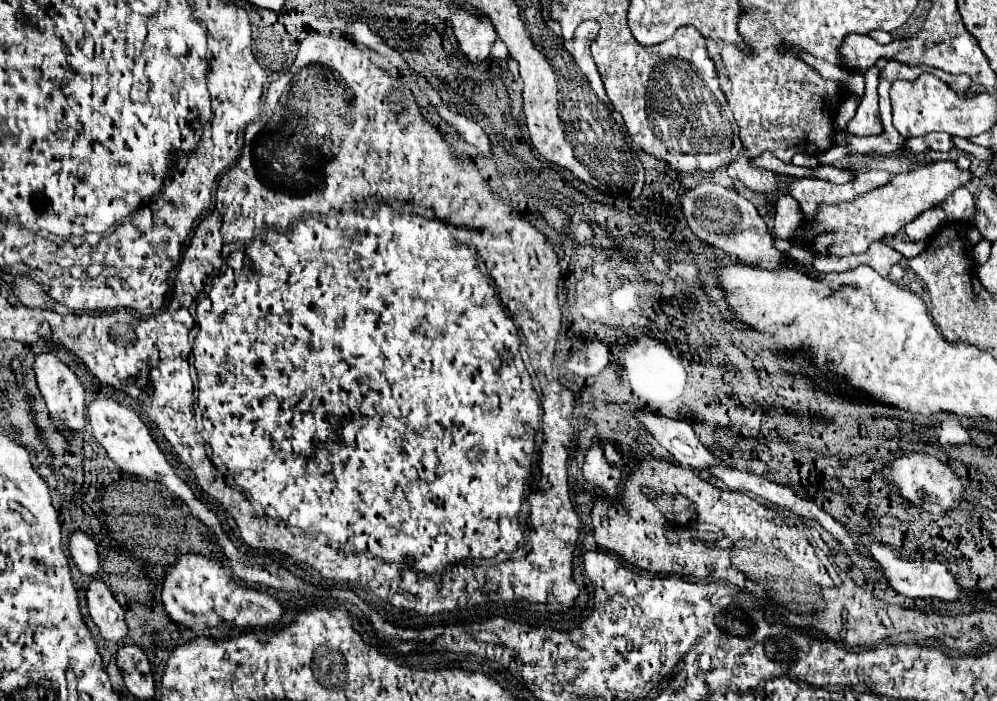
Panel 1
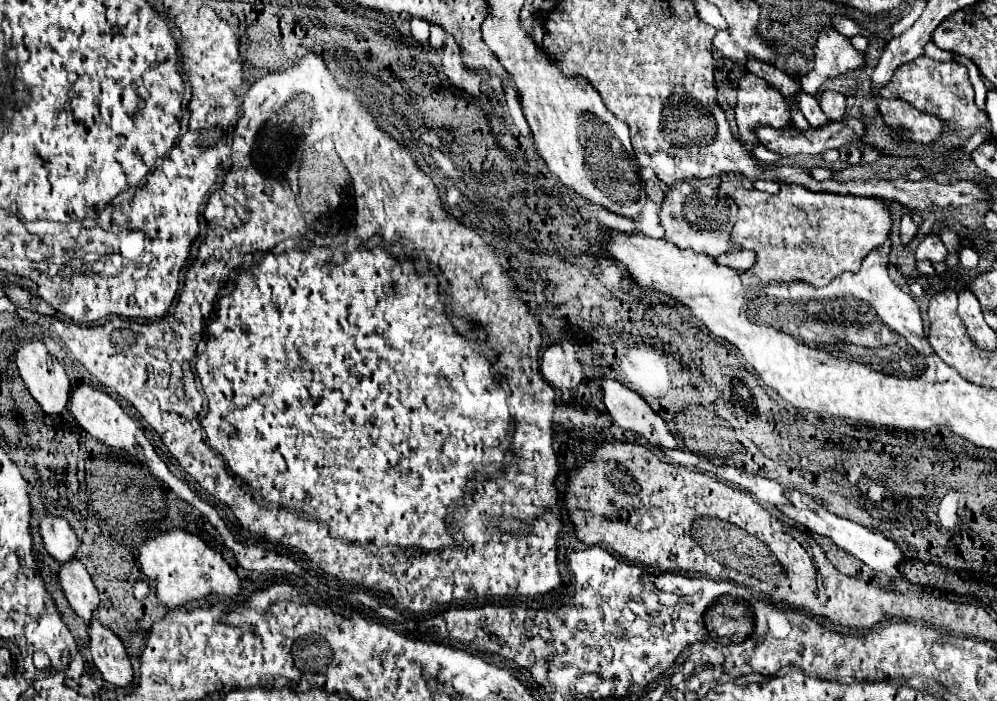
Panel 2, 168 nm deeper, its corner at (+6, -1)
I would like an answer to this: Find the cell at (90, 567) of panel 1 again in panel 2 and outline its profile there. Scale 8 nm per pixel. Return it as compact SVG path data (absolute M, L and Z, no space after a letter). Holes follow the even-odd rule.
M44 516L38 522L38 532L42 536L46 552L52 558L56 558L58 562L74 558L74 552L78 548L78 538L66 520L62 520L60 516Z

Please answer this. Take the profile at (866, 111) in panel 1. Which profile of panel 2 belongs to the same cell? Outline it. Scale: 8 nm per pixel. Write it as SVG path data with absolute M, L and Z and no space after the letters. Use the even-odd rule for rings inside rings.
M848 118L842 122L830 122L828 128L810 128L800 130L792 126L774 130L768 126L756 128L756 138L770 152L780 156L792 154L820 154L830 148L840 148L854 144L864 134L864 124L856 118Z

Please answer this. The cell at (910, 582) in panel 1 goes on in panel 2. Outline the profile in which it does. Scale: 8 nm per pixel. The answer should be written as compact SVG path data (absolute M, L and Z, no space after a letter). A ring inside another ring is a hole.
M784 490L784 494L786 494L786 498L790 500L790 506L778 506L778 510L780 510L782 514L786 514L788 518L792 518L796 524L804 526L804 528L810 530L810 532L828 536L838 548L842 548L842 550L846 550L848 554L856 556L858 560L862 560L862 562L864 562L866 566L870 566L872 570L882 572L882 574L888 574L888 576L898 578L898 580L904 580L904 576L898 572L898 564L904 562L904 554L898 550L898 546L896 546L892 540L888 540L888 538L880 536L878 532L872 532L872 530L868 530L868 528L864 528L864 526L860 526L860 524L856 524L856 522L844 520L844 518L840 518L840 516L834 516L834 514L828 512L822 504L818 504L814 498L802 494L802 492L798 492L798 490Z

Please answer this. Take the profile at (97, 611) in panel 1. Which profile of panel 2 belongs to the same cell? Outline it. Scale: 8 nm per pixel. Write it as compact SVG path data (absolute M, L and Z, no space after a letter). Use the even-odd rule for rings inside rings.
M72 558L66 564L62 564L58 570L58 580L60 580L62 592L64 592L70 608L80 618L84 618L88 622L92 616L96 616L96 608L100 604L98 590L92 584L92 578L86 572L82 562Z

